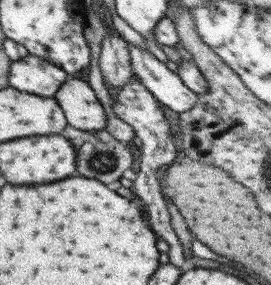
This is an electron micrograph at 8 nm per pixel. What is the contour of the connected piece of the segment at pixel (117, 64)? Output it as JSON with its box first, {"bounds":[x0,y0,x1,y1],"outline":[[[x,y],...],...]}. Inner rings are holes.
{"bounds":[99,28,133,91],"outline":[[[113,28],[101,42],[99,67],[105,83],[111,84],[117,91],[127,85],[129,77],[133,75],[129,45]]]}

